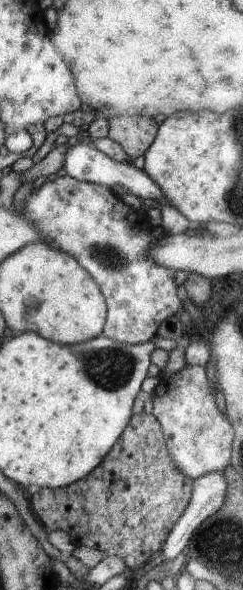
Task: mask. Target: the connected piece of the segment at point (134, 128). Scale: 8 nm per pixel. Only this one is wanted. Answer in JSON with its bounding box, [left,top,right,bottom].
[108,115,158,162]

